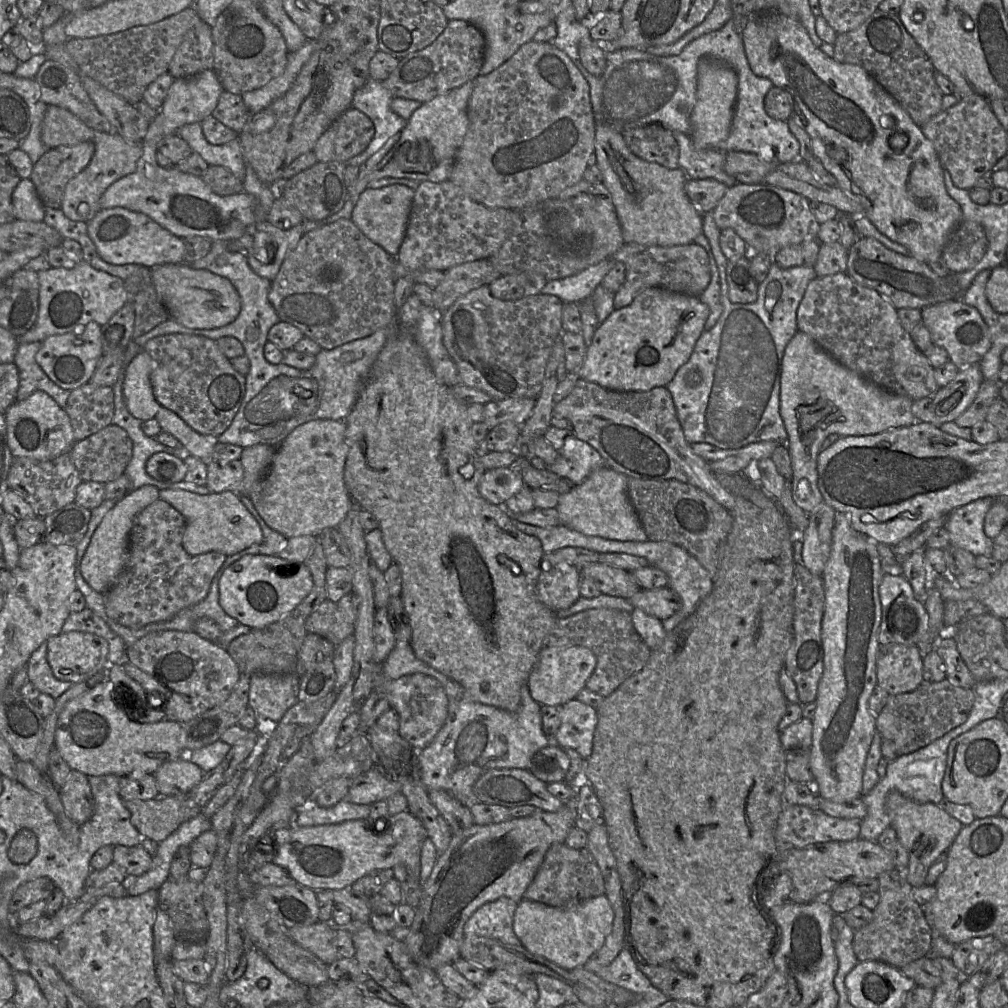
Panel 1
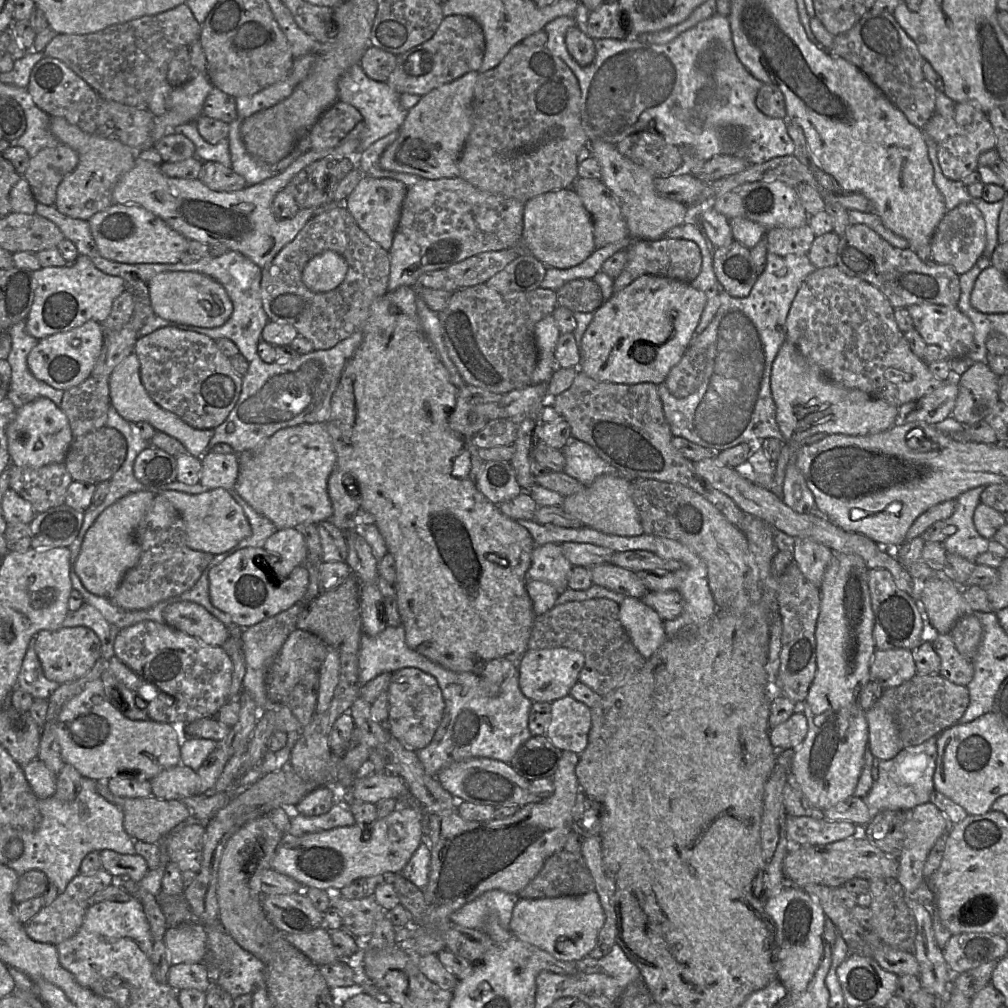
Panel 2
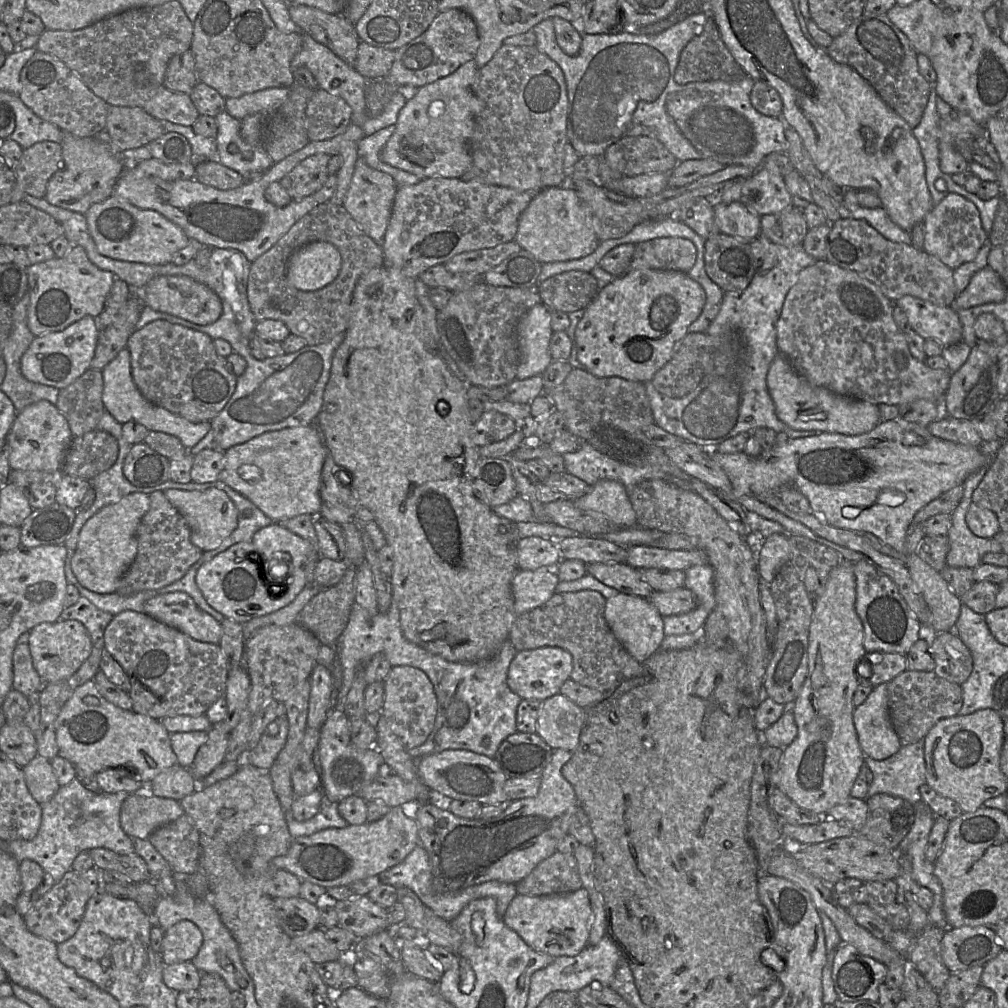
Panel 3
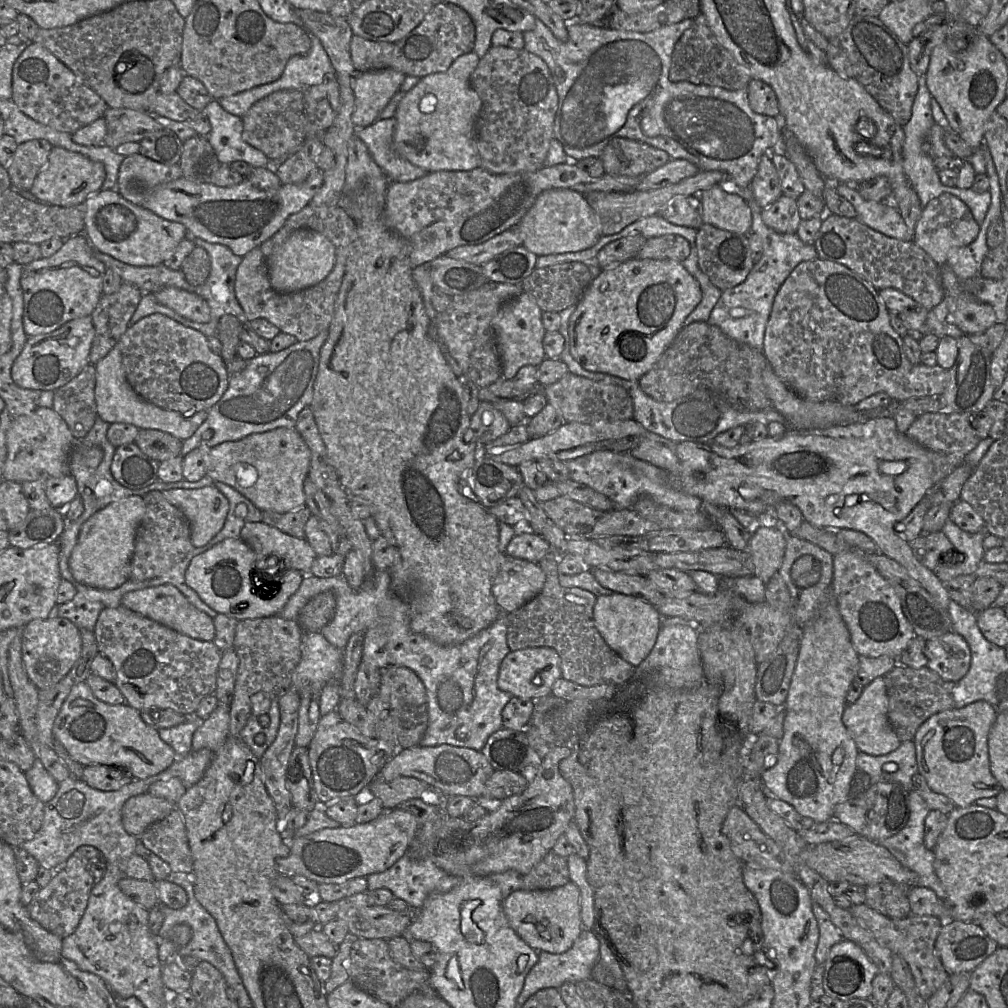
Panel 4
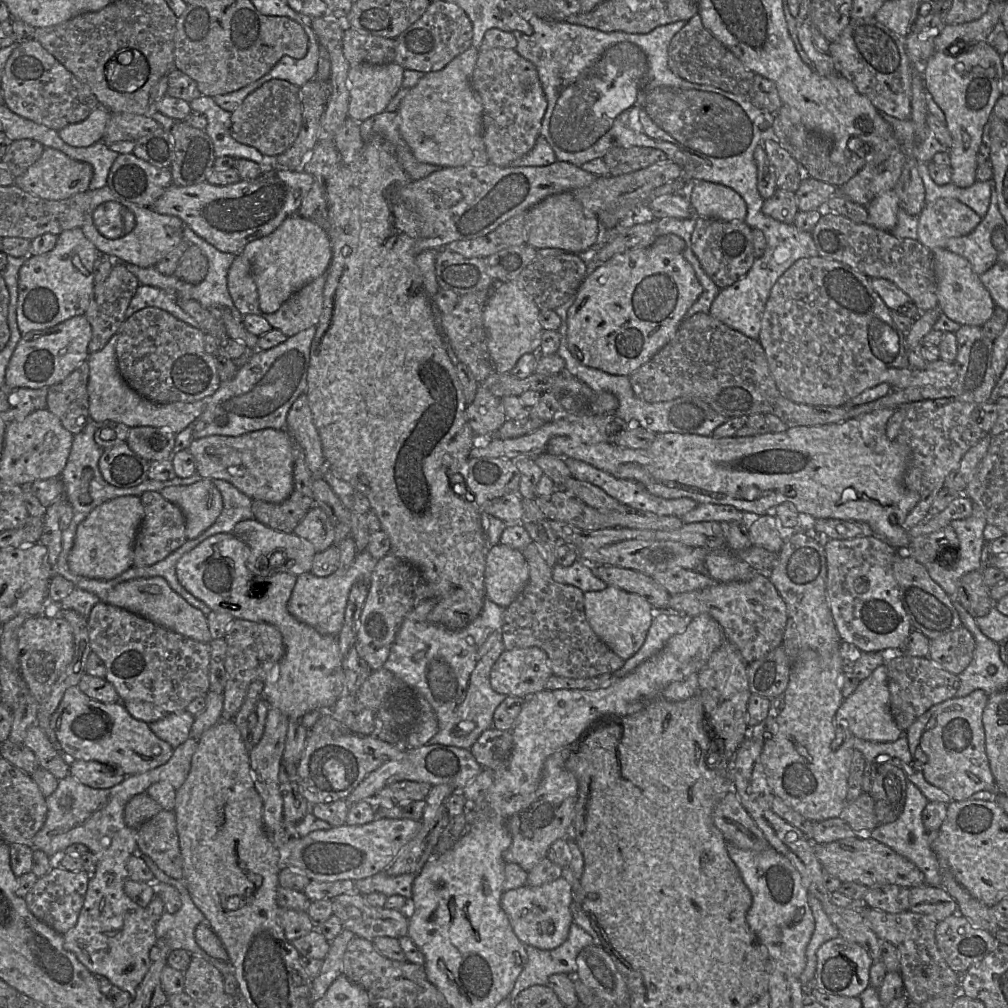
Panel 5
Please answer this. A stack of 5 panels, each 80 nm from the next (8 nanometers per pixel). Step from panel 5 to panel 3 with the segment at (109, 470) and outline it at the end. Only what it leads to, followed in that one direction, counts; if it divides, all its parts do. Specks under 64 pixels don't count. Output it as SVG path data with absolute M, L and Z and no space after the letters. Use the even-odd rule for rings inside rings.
M135 443L123 463L125 478L136 487L150 487L170 480L170 460L145 443Z

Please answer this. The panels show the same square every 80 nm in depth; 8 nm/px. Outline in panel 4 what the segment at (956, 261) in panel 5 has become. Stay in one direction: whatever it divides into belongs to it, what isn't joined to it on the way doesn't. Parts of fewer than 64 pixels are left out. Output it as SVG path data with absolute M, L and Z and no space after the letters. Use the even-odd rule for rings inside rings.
M947 263L940 268L945 294L955 299L955 309L947 316L946 321L969 336L982 333L993 326L997 322L994 309L977 299L973 283L960 281Z

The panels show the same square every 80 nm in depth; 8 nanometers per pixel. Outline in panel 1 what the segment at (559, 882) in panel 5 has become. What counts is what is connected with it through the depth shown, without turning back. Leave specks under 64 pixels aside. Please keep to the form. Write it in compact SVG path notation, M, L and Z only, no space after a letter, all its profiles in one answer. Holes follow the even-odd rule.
M601 895L564 907L522 899L517 904L513 930L521 945L565 969L582 967L604 944L612 929L614 911L607 896Z

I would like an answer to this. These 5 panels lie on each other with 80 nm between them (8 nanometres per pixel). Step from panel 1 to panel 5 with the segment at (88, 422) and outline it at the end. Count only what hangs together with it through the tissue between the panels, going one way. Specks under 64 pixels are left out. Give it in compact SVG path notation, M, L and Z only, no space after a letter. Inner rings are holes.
M83 361L63 381L49 386L47 390L47 409L56 415L64 428L73 435L81 432L90 421L88 379L89 366L87 361Z

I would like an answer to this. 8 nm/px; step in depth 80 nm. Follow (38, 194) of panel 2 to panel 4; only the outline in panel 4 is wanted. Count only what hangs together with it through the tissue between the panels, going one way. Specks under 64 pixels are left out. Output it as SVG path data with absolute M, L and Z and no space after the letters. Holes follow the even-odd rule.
M34 139L17 146L7 166L12 187L17 191L29 191L38 173L45 167L53 146L43 139Z

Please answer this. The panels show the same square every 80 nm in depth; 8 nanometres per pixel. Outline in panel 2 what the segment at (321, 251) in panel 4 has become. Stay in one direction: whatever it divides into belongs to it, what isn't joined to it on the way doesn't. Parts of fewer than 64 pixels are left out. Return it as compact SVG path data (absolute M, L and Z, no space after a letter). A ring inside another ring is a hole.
M327 250L307 262L302 271L302 281L312 292L326 292L344 280L347 269L348 264L343 256Z

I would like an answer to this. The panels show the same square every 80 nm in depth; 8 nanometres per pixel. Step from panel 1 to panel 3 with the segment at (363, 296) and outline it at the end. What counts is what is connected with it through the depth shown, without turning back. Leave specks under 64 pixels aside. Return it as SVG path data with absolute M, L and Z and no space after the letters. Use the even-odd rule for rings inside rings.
M323 203L301 217L273 247L251 262L247 281L249 306L257 321L281 321L291 334L304 338L308 345L327 343L344 334L348 327L358 280L370 270L384 265L382 246L359 227L344 206ZM315 241L329 242L338 249L341 268L336 279L327 286L315 291L302 291L288 282L288 261L295 251Z

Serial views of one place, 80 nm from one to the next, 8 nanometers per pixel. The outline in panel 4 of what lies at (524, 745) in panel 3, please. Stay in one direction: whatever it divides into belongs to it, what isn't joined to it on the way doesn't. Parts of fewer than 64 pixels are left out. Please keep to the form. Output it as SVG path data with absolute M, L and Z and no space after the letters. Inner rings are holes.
M507 728L491 734L480 752L495 771L521 773L528 765L538 768L543 759L530 745L525 731Z

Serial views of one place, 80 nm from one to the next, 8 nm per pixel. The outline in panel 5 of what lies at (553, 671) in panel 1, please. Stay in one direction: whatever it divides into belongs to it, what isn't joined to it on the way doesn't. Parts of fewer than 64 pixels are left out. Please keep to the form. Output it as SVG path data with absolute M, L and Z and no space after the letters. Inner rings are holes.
M506 649L491 669L490 684L500 694L524 698L544 690L552 675L547 654L542 649Z

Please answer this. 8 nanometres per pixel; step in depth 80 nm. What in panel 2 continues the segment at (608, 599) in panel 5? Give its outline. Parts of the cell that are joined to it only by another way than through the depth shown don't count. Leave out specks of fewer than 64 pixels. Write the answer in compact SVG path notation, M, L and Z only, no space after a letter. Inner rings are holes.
M625 597L619 604L619 619L634 646L646 660L668 639L664 620L641 599Z

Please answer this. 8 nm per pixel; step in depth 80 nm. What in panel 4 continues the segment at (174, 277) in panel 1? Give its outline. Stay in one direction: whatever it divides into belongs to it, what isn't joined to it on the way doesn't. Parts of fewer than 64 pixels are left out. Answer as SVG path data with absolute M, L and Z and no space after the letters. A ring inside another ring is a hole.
M164 287L153 293L160 304L198 323L210 321L210 307L199 295L175 287Z

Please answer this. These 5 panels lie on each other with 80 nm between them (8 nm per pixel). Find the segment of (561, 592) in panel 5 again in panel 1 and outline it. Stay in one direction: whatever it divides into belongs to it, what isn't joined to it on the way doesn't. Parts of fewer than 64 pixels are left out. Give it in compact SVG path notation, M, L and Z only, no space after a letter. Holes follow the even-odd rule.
M610 608L589 609L566 618L557 618L544 640L544 646L582 646L590 649L597 663L585 686L603 697L640 671L650 656L650 649L635 630L630 614Z

